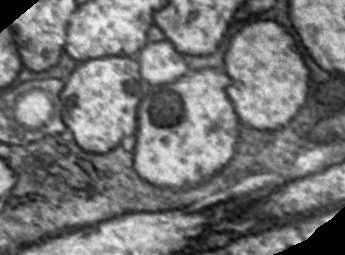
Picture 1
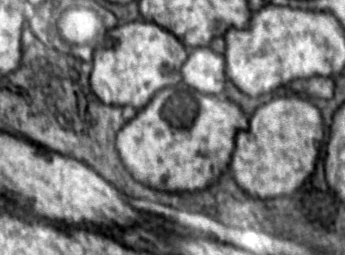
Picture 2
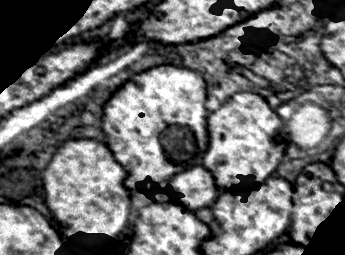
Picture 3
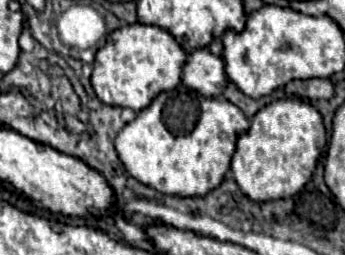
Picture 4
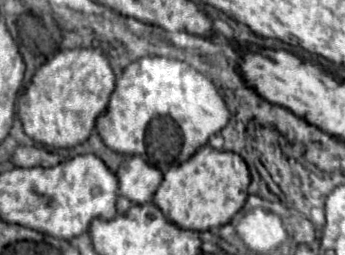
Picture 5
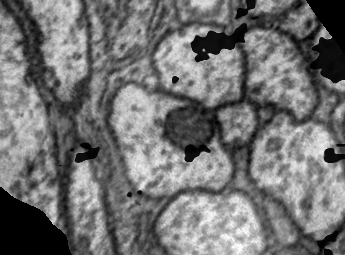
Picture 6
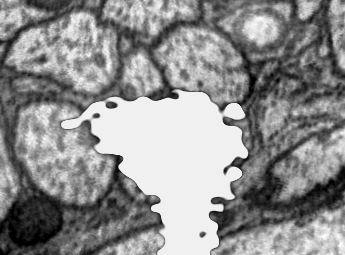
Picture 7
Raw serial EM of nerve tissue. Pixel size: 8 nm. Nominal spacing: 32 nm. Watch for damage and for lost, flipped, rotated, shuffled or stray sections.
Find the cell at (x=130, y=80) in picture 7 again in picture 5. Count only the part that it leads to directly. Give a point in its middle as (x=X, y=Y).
(x=138, y=182)

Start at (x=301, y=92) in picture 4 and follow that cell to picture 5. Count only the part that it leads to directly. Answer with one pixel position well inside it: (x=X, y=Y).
(x=30, y=155)

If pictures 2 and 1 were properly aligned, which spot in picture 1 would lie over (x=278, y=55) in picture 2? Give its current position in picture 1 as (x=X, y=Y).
(x=207, y=4)

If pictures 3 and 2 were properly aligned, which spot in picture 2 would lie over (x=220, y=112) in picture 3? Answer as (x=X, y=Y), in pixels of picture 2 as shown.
(x=130, y=102)

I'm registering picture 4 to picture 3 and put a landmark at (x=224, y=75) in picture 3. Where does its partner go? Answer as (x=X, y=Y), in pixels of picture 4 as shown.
(x=99, y=124)

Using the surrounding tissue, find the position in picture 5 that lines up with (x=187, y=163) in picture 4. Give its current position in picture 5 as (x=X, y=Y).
(x=157, y=89)

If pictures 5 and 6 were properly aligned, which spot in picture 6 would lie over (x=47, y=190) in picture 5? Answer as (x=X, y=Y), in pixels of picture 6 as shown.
(x=305, y=185)

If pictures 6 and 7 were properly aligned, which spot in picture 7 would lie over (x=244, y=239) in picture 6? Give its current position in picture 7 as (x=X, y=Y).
(x=35, y=125)

